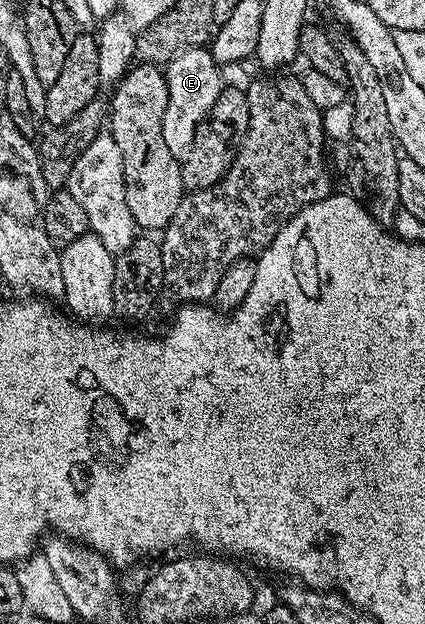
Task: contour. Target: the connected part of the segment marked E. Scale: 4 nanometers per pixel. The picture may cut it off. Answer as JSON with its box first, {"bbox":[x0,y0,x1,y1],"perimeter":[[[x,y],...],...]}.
{"bbox":[163,47,221,162],"perimeter":[[[192,47],[175,54],[165,65],[167,78],[167,110],[163,116],[165,144],[173,159],[179,162],[189,159],[189,151],[193,147],[193,139],[197,135],[199,125],[207,118],[208,111],[217,99],[221,82],[219,70],[212,55],[206,48]]]}

